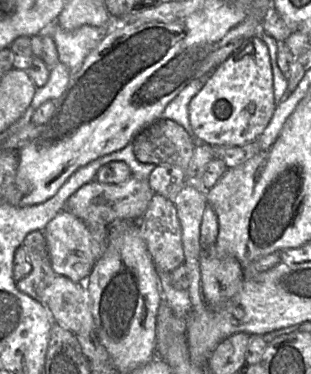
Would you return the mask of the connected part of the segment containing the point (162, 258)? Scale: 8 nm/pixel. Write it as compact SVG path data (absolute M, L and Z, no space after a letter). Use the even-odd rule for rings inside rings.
M155 193L145 214L140 218L139 234L145 241L148 252L159 274L172 272L184 263L182 228L175 204L161 194Z

